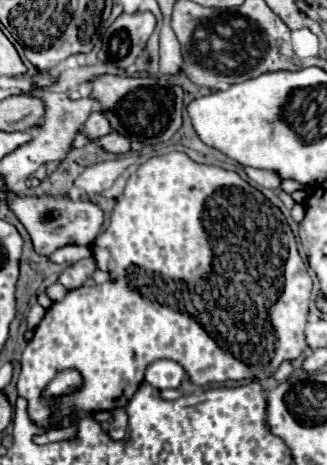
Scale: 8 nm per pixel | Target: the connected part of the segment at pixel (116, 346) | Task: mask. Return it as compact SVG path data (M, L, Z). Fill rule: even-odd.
M169 152L147 160L127 180L107 230L97 236L93 244L93 256L101 270L111 270L113 280L75 288L63 300L53 302L41 324L35 328L35 336L21 358L17 392L27 398L29 416L37 426L47 427L53 414L67 416L73 408L80 412L125 408L143 382L147 366L161 358L179 362L193 384L261 380L273 376L281 362L301 356L307 346L303 330L307 324L311 276L297 254L295 236L285 224L281 210L271 206L271 202L257 188L241 180L237 172L197 164L183 152ZM203 232L209 238L207 244L203 242ZM173 292L183 298L183 306L201 324L179 308ZM219 312L229 316L219 318ZM63 368L79 368L83 374L83 392L49 402L41 392L47 386L47 380Z

